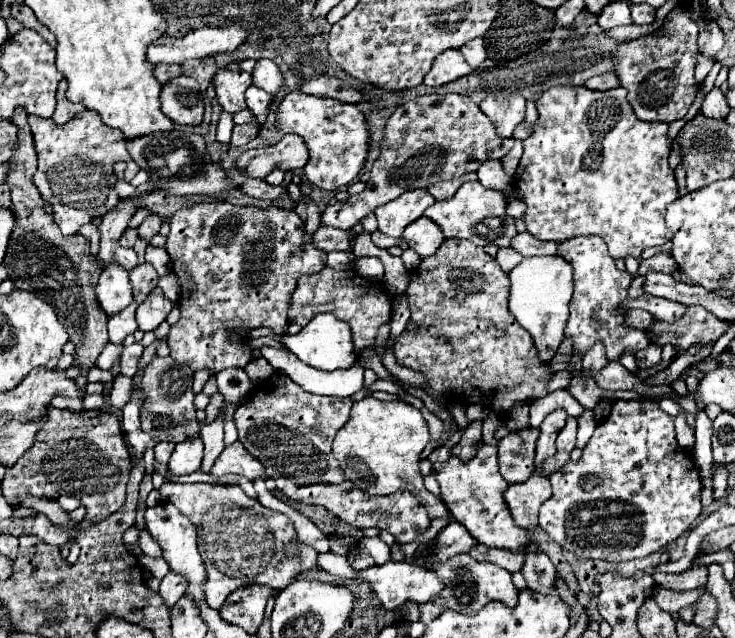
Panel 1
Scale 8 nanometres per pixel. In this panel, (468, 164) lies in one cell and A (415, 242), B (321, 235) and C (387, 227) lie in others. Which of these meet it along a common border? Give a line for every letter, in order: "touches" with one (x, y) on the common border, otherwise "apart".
A: apart
B: touches (335, 227)
C: touches (397, 197)

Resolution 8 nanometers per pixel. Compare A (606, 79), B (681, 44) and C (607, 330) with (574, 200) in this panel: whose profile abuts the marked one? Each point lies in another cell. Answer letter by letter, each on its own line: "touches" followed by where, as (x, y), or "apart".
A: touches (600, 89)
B: touches (635, 112)
C: touches (595, 235)

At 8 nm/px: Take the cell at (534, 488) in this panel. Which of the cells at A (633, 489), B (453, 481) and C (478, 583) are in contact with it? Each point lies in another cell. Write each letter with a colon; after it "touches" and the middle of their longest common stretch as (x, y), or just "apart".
A: touches (546, 501)
B: touches (511, 514)
C: apart

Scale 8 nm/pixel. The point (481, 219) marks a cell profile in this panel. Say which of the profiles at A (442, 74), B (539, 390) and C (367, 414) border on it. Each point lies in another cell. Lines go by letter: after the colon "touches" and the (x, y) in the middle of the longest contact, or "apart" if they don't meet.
A: apart
B: touches (465, 239)
C: apart

